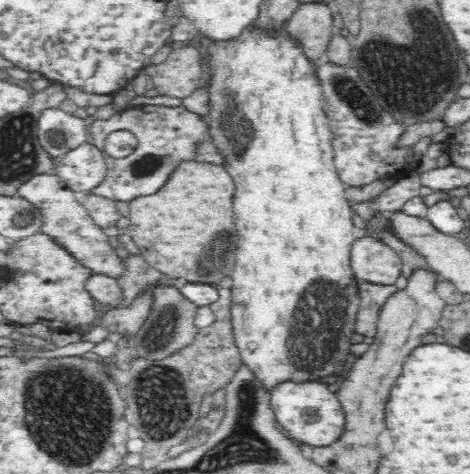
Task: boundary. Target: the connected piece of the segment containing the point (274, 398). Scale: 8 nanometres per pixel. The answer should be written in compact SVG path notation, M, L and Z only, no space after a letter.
M312 381L308 384L283 383L276 386L270 396L275 419L284 427L285 435L306 446L308 444L314 447L333 445L344 432L344 412L336 394L331 394L322 381Z

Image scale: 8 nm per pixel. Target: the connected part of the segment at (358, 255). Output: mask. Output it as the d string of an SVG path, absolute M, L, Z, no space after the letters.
M368 237L355 239L350 262L358 282L382 286L394 285L403 266L394 250Z

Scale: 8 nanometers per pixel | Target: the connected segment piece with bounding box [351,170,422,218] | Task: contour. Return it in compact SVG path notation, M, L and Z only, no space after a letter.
M410 170L399 178L395 179L388 188L379 197L368 205L364 204L353 204L354 211L363 218L370 218L372 211L380 210L389 211L391 214L401 210L402 205L408 198L412 196L418 196L418 191L422 188L420 174L414 170Z

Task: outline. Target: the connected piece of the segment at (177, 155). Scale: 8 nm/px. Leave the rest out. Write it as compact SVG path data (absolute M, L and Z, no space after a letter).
M185 103L180 106L144 104L127 108L107 120L95 118L87 127L87 134L91 142L99 146L104 134L118 129L130 130L137 136L137 153L118 159L103 155L107 165L104 180L91 190L115 201L156 194L180 163L200 160L196 150L202 142L210 140L210 122L206 115L194 112Z

